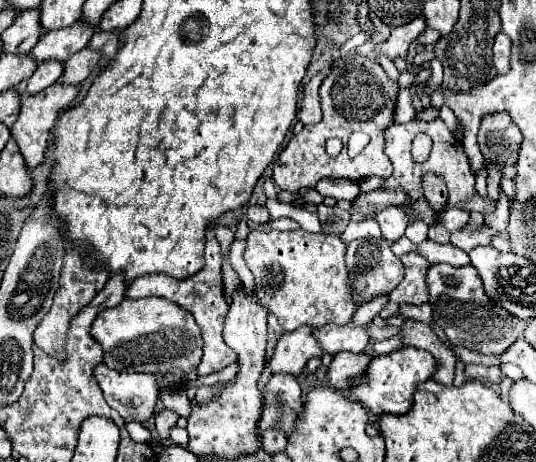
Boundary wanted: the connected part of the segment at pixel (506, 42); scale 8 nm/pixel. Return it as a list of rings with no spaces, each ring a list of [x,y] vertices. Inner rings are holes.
[[[499,32],[495,38],[495,44],[493,44],[493,62],[495,62],[495,68],[499,70],[499,74],[507,74],[507,70],[511,68],[509,56],[511,56],[511,40],[509,40],[509,36]]]

